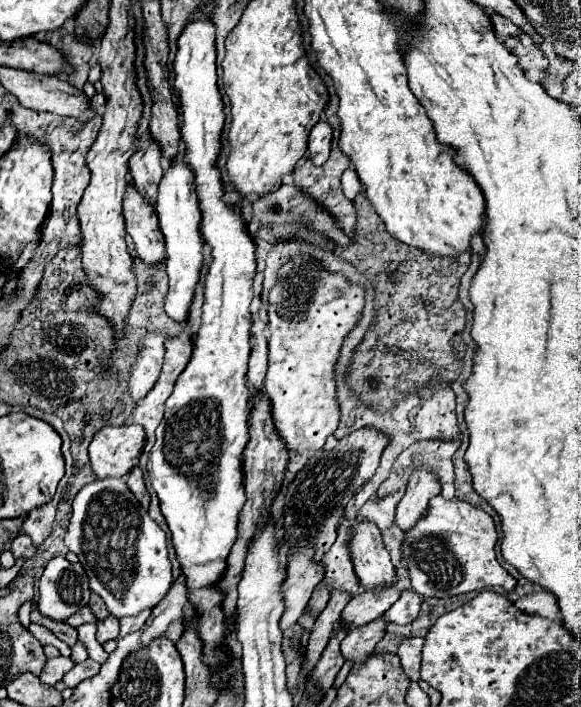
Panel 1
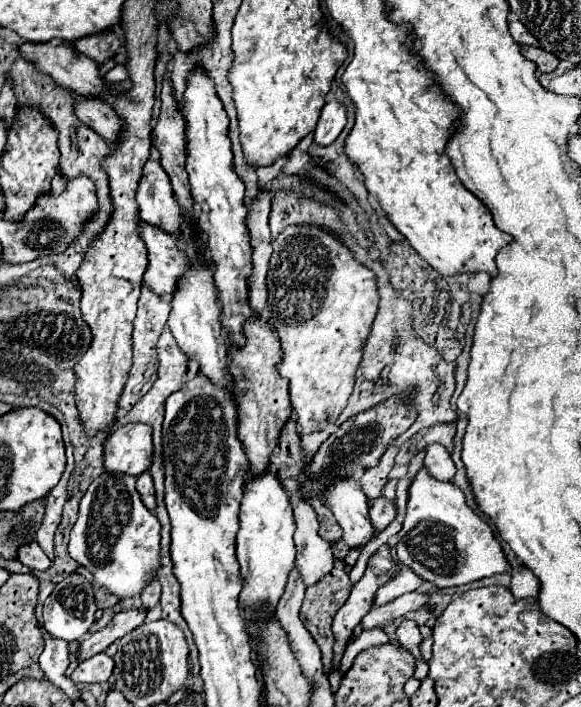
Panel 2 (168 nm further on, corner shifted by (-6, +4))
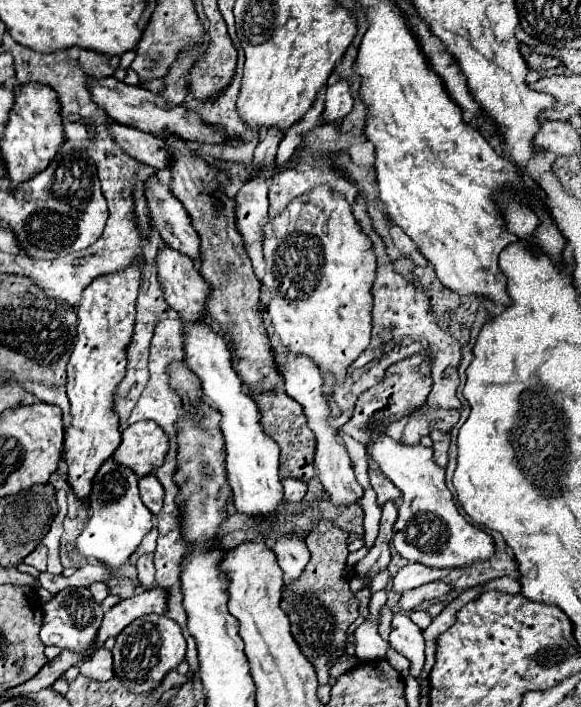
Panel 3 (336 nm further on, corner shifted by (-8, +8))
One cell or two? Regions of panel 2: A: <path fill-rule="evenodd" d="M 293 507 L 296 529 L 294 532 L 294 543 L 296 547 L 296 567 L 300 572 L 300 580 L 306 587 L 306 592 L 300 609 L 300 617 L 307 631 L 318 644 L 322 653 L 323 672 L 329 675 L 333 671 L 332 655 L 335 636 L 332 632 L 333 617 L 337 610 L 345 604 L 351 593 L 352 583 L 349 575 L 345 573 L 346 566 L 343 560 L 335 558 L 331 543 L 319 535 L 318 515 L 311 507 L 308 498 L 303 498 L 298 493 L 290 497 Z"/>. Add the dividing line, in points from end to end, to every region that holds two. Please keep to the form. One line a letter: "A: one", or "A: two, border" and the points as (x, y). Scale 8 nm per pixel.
A: two, border (334, 557), (331, 570), (317, 582), (306, 587)

